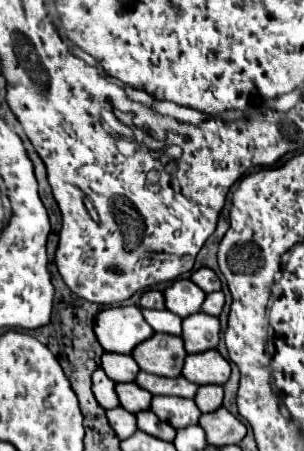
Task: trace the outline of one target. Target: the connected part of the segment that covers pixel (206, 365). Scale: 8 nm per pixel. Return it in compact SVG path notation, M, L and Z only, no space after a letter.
M218 350L186 356L182 376L194 384L224 384L230 378L230 364Z

